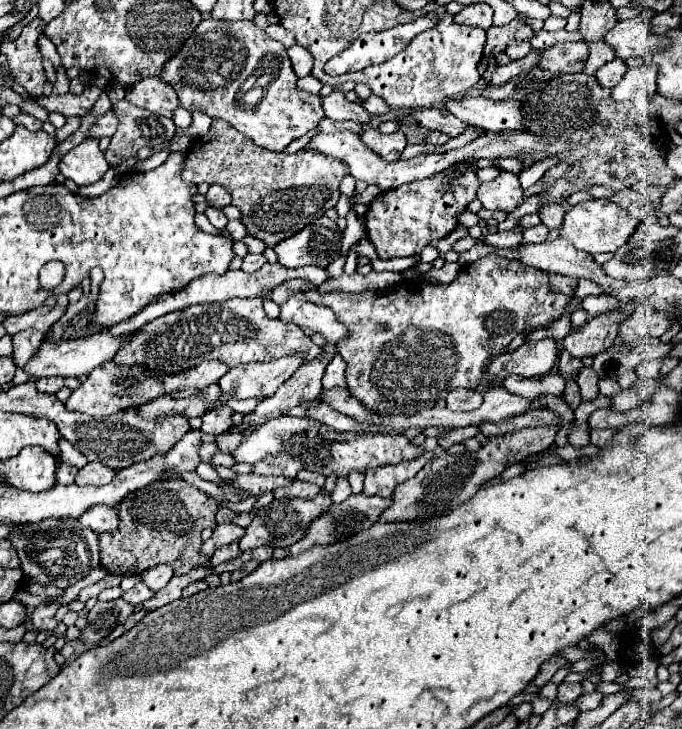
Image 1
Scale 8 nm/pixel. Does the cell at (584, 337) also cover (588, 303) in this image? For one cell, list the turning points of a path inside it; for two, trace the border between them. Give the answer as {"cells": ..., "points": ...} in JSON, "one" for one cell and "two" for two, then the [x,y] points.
{"cells":"two","points":[[590,317],[594,318],[595,316],[604,315],[604,313],[609,313],[620,309]]}

